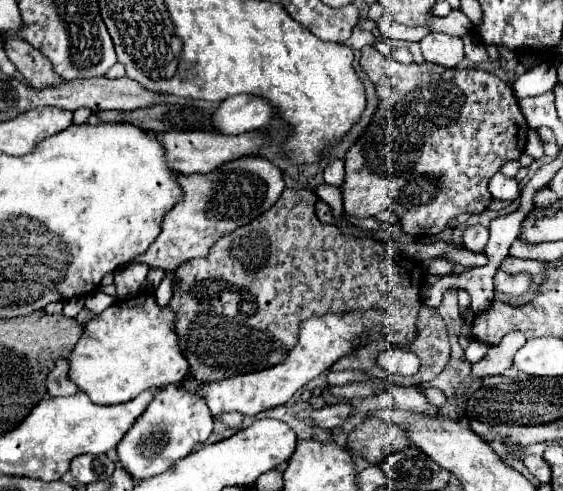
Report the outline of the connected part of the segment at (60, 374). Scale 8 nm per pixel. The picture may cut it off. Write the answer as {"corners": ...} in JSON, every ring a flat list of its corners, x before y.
{"corners":[[58,360,58,364,54,364,54,370,46,378,46,388,50,396,72,396,78,392,76,384,68,380,66,370,68,370,66,360]]}

